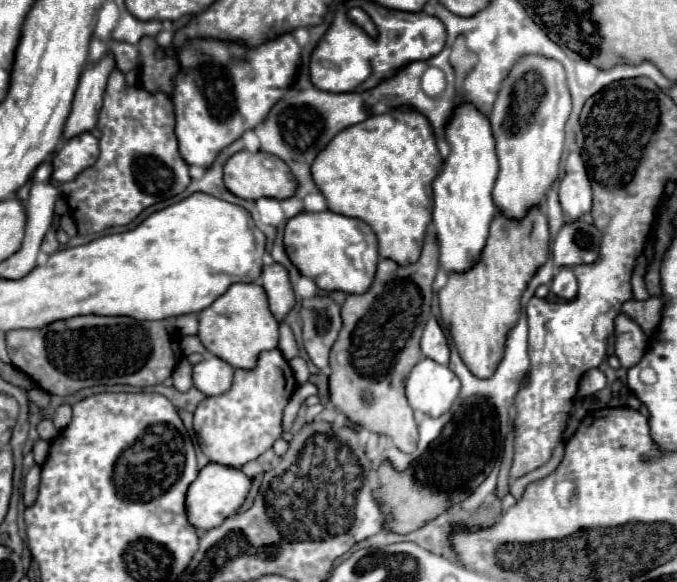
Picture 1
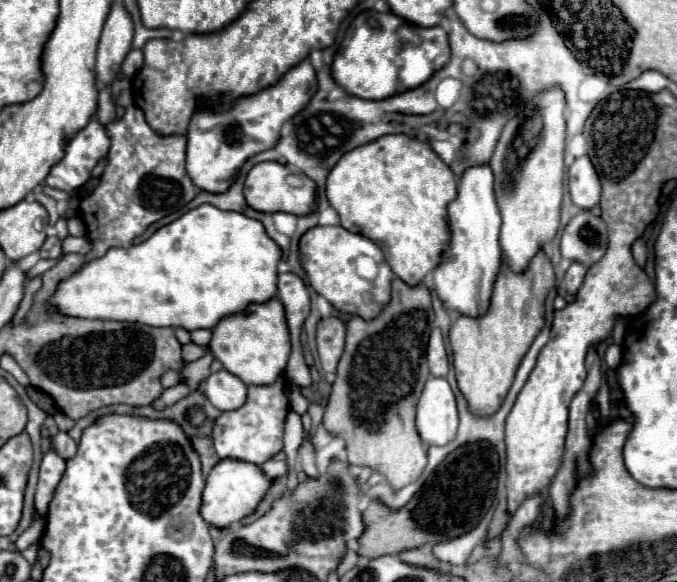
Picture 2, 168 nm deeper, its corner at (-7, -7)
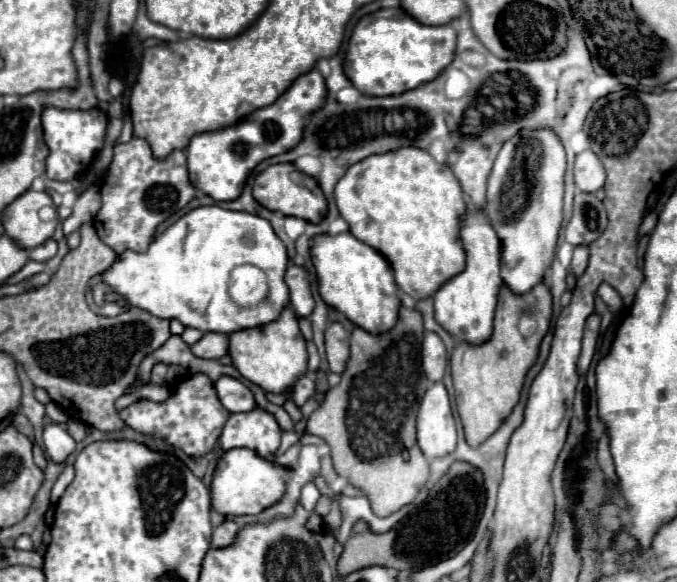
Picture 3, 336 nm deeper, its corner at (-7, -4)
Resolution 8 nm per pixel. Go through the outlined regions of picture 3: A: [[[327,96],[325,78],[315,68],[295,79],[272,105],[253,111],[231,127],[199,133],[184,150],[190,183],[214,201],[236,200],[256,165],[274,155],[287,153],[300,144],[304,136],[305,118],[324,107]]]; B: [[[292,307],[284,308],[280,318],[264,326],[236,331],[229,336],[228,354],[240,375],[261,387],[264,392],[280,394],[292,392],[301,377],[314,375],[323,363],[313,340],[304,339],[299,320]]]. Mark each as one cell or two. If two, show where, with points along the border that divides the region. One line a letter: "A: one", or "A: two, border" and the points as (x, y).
A: one
B: two, border (306, 341), (307, 370), (310, 374)

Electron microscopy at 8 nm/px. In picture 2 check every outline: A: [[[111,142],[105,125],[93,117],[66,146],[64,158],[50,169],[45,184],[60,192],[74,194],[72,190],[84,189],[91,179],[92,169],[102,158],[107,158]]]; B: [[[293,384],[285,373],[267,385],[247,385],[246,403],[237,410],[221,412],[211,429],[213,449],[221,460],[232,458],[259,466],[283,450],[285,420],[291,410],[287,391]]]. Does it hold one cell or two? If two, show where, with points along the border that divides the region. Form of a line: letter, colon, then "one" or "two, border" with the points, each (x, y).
A: one
B: one

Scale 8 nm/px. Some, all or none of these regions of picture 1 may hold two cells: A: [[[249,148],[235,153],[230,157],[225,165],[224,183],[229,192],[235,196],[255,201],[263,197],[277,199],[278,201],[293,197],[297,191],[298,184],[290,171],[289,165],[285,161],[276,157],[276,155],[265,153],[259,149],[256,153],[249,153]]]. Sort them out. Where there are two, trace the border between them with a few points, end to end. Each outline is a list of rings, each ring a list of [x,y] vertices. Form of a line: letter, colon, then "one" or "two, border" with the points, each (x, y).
A: one

